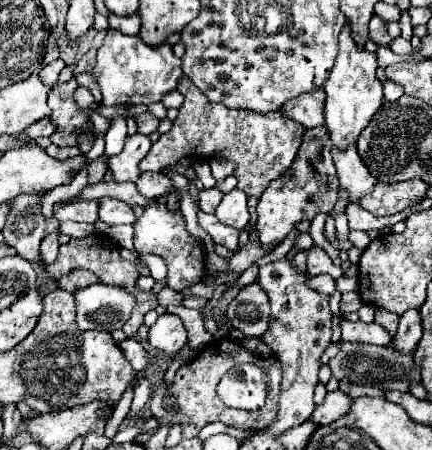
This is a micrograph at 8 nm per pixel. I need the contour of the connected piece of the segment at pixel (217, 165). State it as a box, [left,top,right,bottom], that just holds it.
[209,158,235,181]

